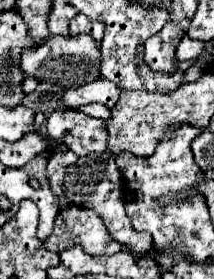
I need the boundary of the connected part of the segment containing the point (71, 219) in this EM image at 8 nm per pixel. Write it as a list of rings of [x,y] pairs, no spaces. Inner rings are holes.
[[[74,205],[58,213],[54,233],[52,237],[48,237],[44,247],[48,251],[62,253],[72,245],[80,245],[84,253],[90,255],[114,255],[118,251],[124,251],[118,241],[110,241],[102,219],[94,211],[78,209]]]

